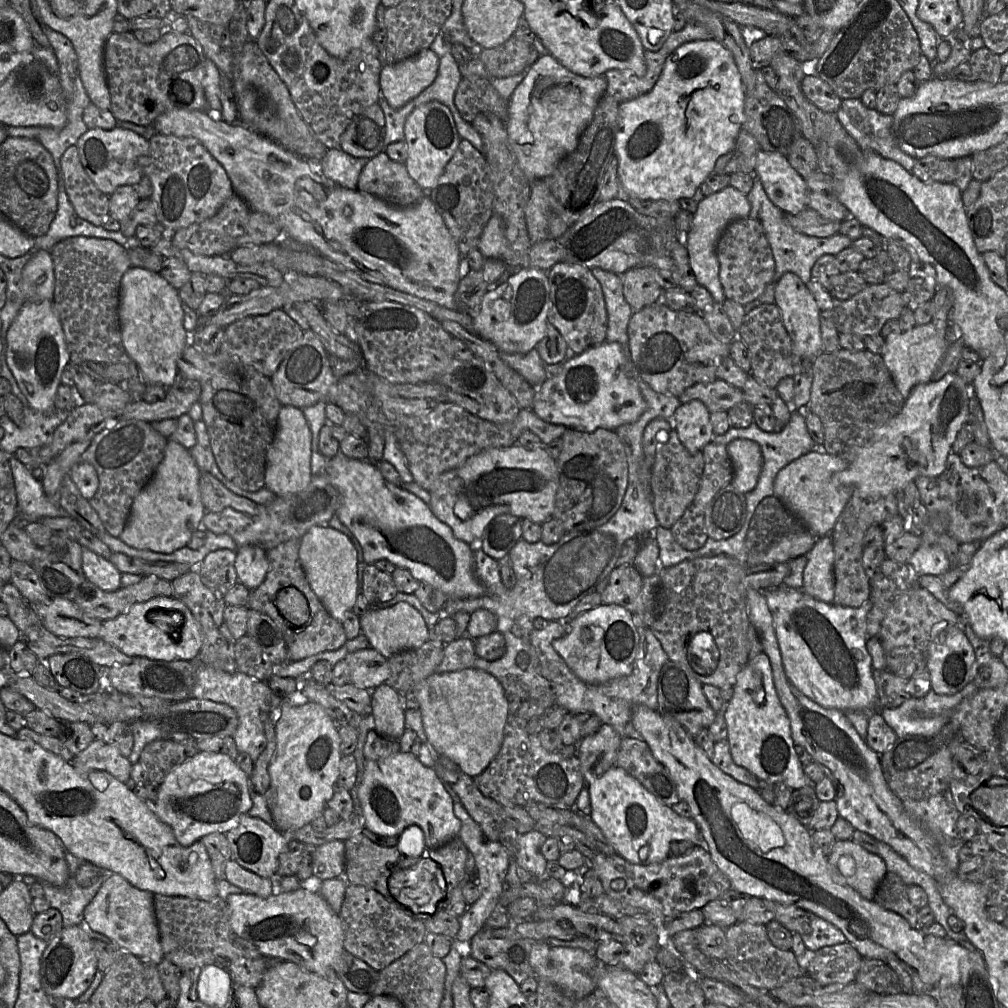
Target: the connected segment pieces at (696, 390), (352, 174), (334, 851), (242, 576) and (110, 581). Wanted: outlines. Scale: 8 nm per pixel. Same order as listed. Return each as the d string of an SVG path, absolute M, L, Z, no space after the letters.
M723 380L697 383L687 388L679 397L681 403L701 401L709 412L728 411L738 403L745 402L743 393Z
M339 148L328 149L321 161L322 175L341 187L357 189L359 175L368 161L368 158L353 157Z
M333 840L317 846L313 876L320 880L343 877L345 871L345 844Z
M246 545L236 549L235 569L238 581L250 591L259 587L269 569L266 551L256 545Z
M87 548L82 549L82 569L86 580L106 592L122 587L122 573L109 560Z

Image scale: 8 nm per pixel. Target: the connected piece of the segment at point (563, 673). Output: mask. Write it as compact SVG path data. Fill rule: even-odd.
M532 619L530 626L523 630L518 630L519 636L515 636L512 631L506 634L505 654L496 661L487 661L475 653L475 642L467 635L455 639L444 647L444 657L438 666L436 672L456 672L465 669L479 669L493 675L502 685L507 694L518 696L521 700L534 700L544 708L551 706L560 706L568 713L581 714L592 713L599 717L602 724L608 724L620 735L621 738L636 738L641 740L641 735L636 731L632 724L632 710L637 705L644 705L650 709L658 710L657 682L659 673L663 665L669 660L667 654L662 648L659 640L653 635L651 629L647 626L637 626L639 635L639 647L634 660L633 670L630 675L613 679L603 684L587 684L580 680L569 669L563 658L554 650L553 641L566 635L569 629L569 623L565 621L549 621L541 630L536 630Z

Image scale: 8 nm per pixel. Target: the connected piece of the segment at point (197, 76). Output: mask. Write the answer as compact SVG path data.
M165 29L162 31L160 39L153 44L143 44L139 42L133 33L128 31L125 33L111 33L108 37L104 47L104 68L106 73L107 85L110 93L111 107L110 112L113 114L115 119L119 122L130 122L139 126L150 127L154 120L161 114L175 109L191 110L191 111L209 111L208 102L206 100L204 89L202 85L203 78L205 76L205 62L207 57L199 45L199 43L189 33L176 33Z

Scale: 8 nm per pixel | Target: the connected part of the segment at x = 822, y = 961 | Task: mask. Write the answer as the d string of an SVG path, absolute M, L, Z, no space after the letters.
M848 942L814 953L806 974L822 985L846 985L856 979L863 957Z

